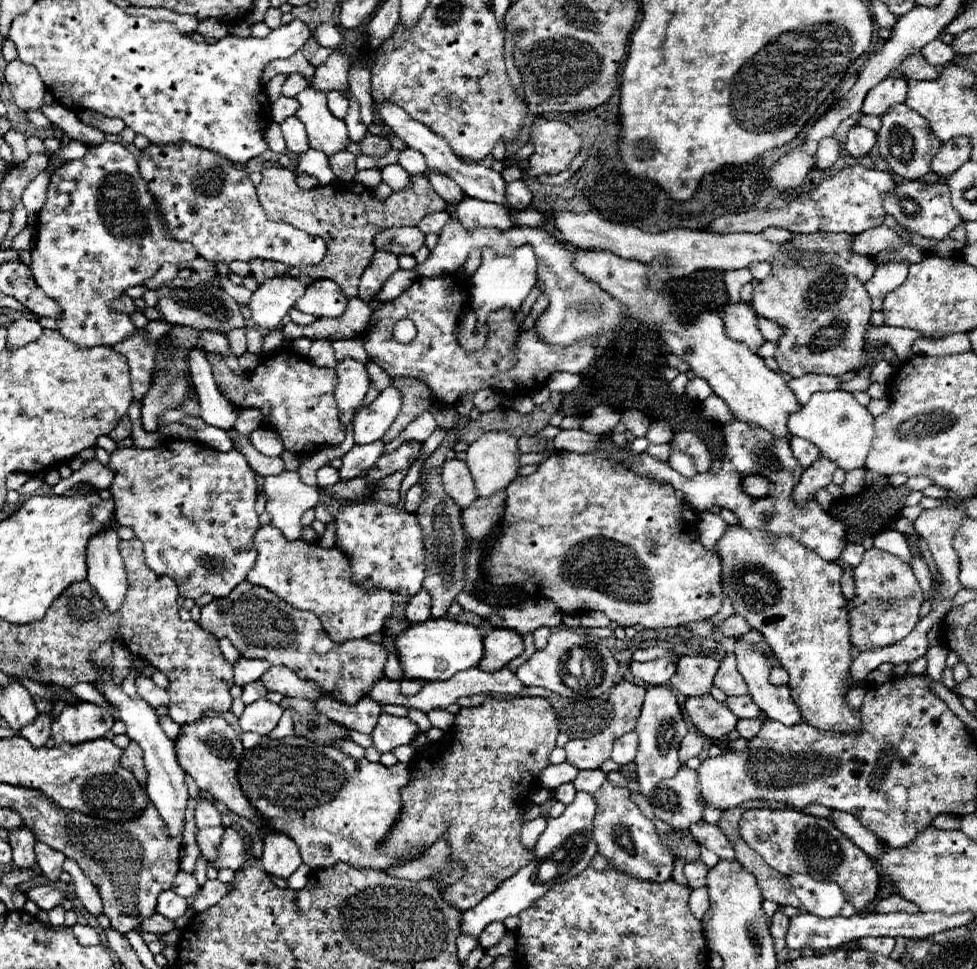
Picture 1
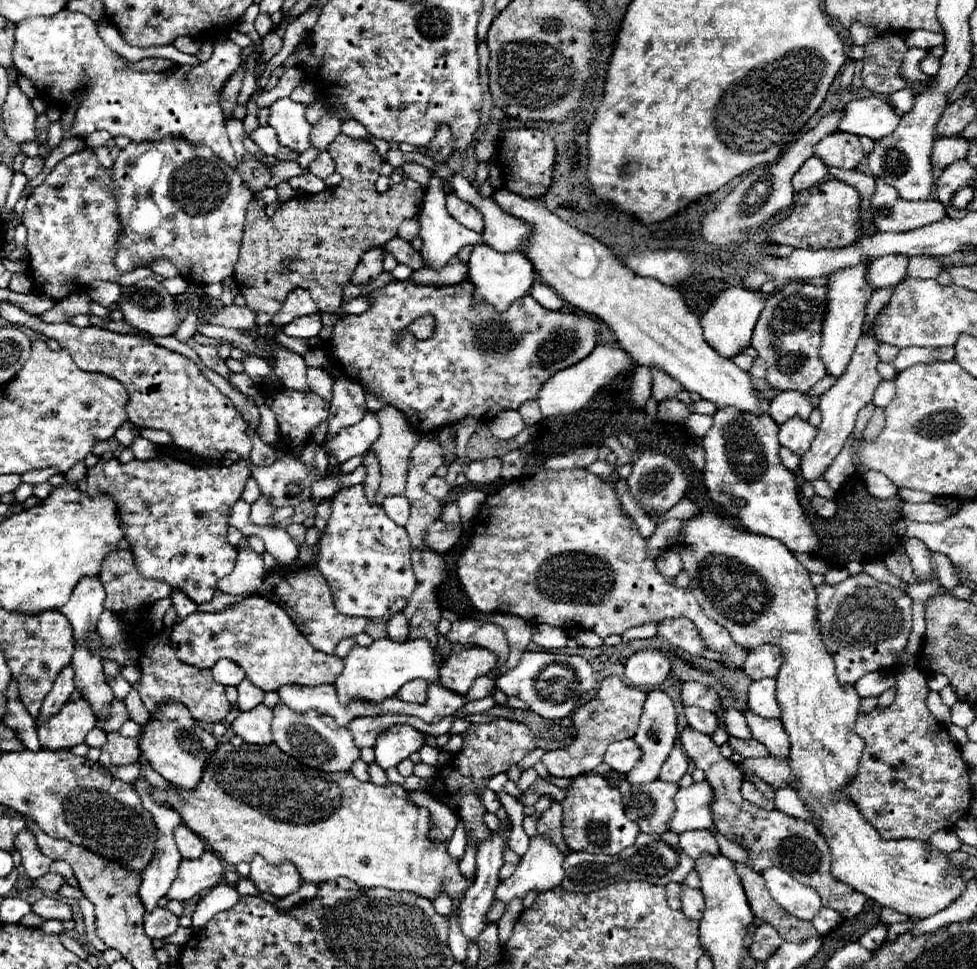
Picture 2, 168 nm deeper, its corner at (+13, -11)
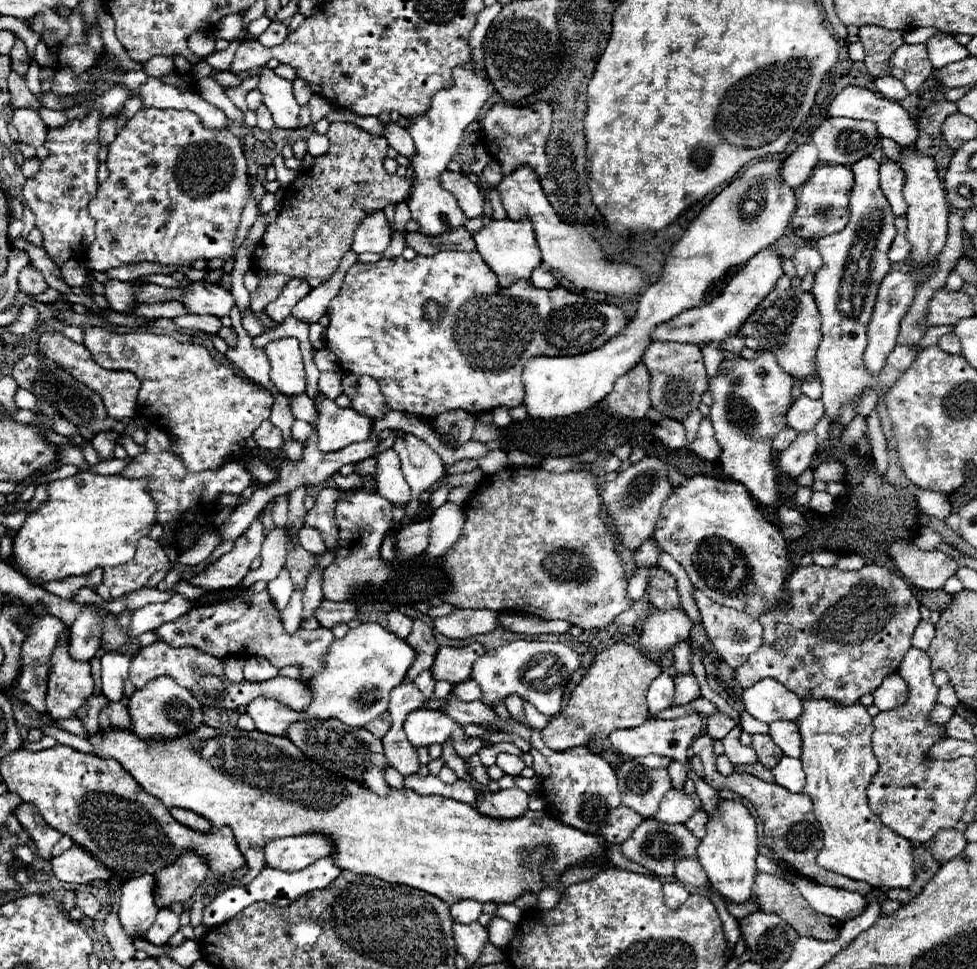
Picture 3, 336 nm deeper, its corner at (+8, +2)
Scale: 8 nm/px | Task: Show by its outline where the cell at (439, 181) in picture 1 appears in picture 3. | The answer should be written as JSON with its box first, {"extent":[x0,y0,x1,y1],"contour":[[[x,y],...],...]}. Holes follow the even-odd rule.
{"extent":[385,122,415,158],"contour":[[[389,122],[387,124],[387,134],[385,134],[385,138],[387,138],[387,142],[389,142],[389,146],[393,146],[401,156],[405,156],[405,158],[413,158],[415,156],[415,144],[413,144],[413,138],[409,136],[409,132],[405,130],[405,128],[401,128],[399,124],[393,124],[393,122]]]}

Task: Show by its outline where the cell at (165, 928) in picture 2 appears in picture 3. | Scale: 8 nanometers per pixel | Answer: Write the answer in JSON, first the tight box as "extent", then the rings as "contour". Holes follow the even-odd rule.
{"extent":[145,908,179,944],"contour":[[[161,908],[153,926],[149,928],[149,932],[145,934],[145,938],[151,944],[167,944],[167,940],[179,930],[179,916],[171,910],[171,908]]]}

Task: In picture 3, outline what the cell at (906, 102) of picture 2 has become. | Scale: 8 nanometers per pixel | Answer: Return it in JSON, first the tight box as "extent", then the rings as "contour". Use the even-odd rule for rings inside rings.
{"extent":[875,76,907,100],"contour":[[[885,76],[885,78],[875,78],[875,88],[885,96],[885,98],[891,98],[891,100],[903,100],[907,96],[907,88],[903,86],[901,80],[893,78],[893,76]]]}

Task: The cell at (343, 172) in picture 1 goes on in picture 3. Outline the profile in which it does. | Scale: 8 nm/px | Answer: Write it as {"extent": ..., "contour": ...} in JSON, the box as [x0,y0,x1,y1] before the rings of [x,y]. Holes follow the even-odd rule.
{"extent":[307,134,329,156],"contour":[[[311,134],[307,138],[307,152],[311,156],[323,156],[329,150],[329,138],[321,136],[321,134]]]}

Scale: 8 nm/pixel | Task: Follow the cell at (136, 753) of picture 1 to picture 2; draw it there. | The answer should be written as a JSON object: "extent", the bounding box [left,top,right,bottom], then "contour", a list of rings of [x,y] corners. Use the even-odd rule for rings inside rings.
{"extent":[100,731,138,769],"contour":[[[118,731],[108,733],[106,743],[100,747],[100,765],[110,769],[110,767],[120,767],[120,765],[130,765],[138,761],[138,741],[130,737],[122,737]]]}

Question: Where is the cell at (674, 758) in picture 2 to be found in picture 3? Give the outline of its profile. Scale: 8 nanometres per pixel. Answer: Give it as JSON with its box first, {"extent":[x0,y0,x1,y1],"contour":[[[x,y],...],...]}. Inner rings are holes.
{"extent":[669,760,687,788],"contour":[[[671,760],[669,764],[669,776],[673,780],[673,788],[683,788],[687,774],[685,774],[685,766],[679,760]]]}

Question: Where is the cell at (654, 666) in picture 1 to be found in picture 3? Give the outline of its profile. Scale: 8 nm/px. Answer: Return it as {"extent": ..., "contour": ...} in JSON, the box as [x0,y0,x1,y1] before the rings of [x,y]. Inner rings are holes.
{"extent":[639,610,693,654],"contour":[[[683,610],[653,612],[641,628],[639,646],[651,654],[663,654],[687,640],[691,628],[693,624]]]}

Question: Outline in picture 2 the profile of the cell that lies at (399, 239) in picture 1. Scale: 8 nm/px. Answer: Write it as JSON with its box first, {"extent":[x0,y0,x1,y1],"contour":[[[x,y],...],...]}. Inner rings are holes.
{"extent":[382,237,424,271],"contour":[[[400,237],[390,239],[382,249],[390,251],[398,259],[398,263],[404,263],[404,265],[408,265],[414,271],[418,271],[418,269],[424,267],[424,259],[420,259],[420,253],[414,251],[414,247],[408,241],[400,239]]]}

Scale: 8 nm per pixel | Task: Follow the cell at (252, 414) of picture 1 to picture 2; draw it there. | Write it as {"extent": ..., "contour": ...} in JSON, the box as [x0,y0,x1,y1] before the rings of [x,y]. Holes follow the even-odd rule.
{"extent":[247,426,276,467],"contour":[[[250,426],[247,433],[255,442],[255,449],[252,451],[253,457],[250,457],[250,461],[257,466],[268,467],[272,465],[276,460],[275,450],[270,445],[263,443]]]}

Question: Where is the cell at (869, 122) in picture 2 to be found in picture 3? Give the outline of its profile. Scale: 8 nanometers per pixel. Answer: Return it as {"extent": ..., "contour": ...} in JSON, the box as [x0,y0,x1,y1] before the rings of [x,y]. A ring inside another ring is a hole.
{"extent":[829,86,917,144],"contour":[[[859,86],[843,88],[831,102],[829,116],[849,116],[849,118],[857,118],[857,120],[871,120],[871,122],[875,122],[879,136],[891,138],[897,144],[915,144],[915,140],[917,140],[917,128],[915,128],[911,116],[907,114],[907,110],[901,108],[895,100],[889,100],[889,98],[881,96],[879,92],[873,92],[867,88],[859,88]]]}

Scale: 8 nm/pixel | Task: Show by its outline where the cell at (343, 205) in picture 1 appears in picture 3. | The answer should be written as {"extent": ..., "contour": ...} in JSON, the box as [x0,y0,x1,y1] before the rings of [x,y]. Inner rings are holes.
{"extent":[251,122,413,312],"contour":[[[335,122],[329,126],[327,138],[331,144],[329,154],[315,158],[311,176],[307,176],[307,172],[303,172],[297,182],[293,182],[291,186],[285,188],[281,212],[277,214],[277,218],[273,218],[267,224],[265,234],[253,252],[251,270],[261,280],[259,288],[255,292],[251,292],[251,310],[253,312],[261,312],[267,304],[271,304],[281,294],[283,286],[295,276],[301,276],[303,280],[307,280],[311,284],[311,288],[325,284],[331,278],[331,274],[339,268],[341,258],[351,250],[353,234],[355,234],[359,222],[377,210],[385,210],[389,204],[397,206],[399,202],[405,202],[411,194],[411,188],[413,188],[411,178],[399,176],[399,174],[387,174],[383,170],[383,160],[387,158],[387,148],[389,148],[389,144],[383,136],[365,132],[359,126],[349,124],[349,122]]]}

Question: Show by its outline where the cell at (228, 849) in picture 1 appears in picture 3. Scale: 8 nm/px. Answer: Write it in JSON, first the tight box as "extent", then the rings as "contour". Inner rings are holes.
{"extent":[155,850,209,908],"contour":[[[185,850],[171,864],[155,874],[157,906],[167,908],[173,902],[189,900],[209,874],[209,864],[195,850]]]}

